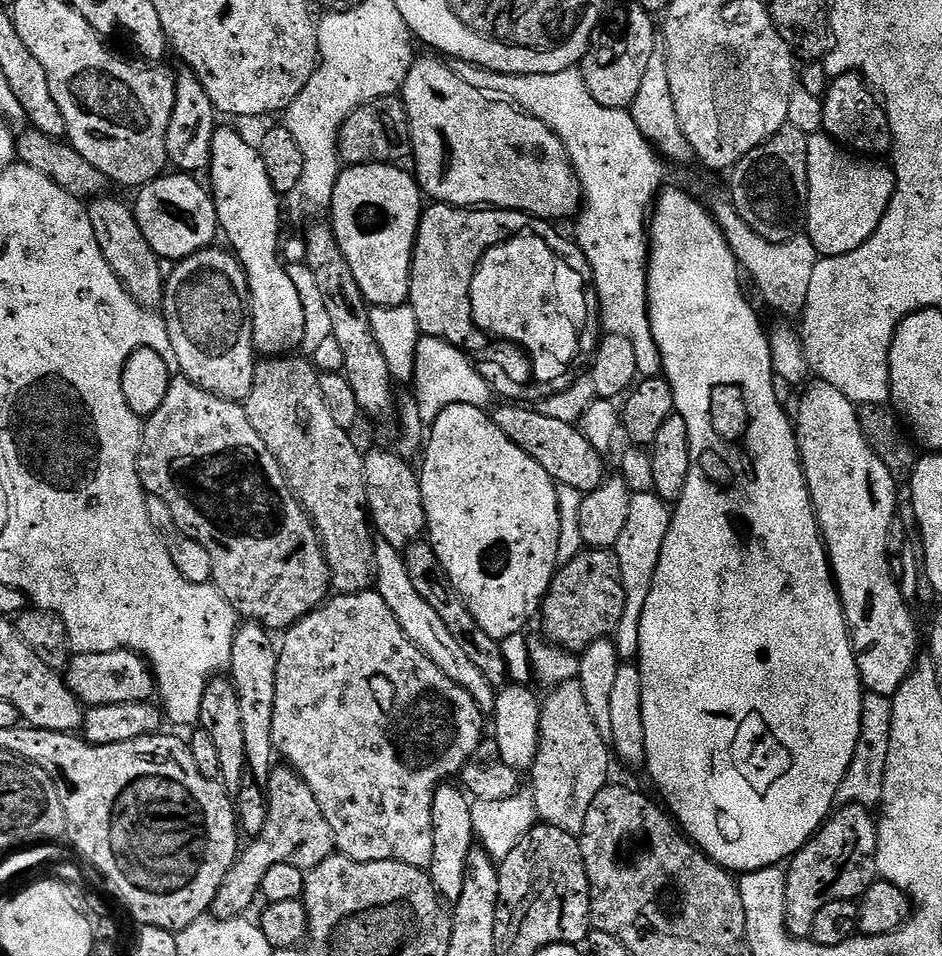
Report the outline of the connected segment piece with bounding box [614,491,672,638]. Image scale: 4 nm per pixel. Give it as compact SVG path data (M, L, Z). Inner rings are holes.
M655 491L632 493L630 511L626 518L626 527L622 529L622 538L615 546L622 586L626 590L626 610L622 610L622 622L618 622L615 635L639 637L642 610L646 610L646 598L654 582L654 570L658 570L658 558L662 558L662 542L666 542L666 530L670 530L672 508L663 495Z

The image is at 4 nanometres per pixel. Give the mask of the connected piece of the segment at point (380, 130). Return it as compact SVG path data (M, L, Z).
M399 95L378 98L358 106L346 118L338 138L338 150L345 165L353 164L394 164L408 160L412 154L412 135L406 106Z

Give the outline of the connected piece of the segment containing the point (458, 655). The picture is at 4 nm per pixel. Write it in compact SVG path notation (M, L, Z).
M381 539L376 540L374 588L380 593L382 602L386 602L390 610L394 610L394 618L398 618L398 626L402 626L406 638L410 638L410 642L414 642L414 646L418 646L418 650L422 650L422 654L426 654L426 658L430 658L430 662L434 662L434 666L438 666L438 670L446 674L446 678L454 678L454 682L458 682L458 686L462 686L462 690L466 690L466 694L470 694L470 698L478 702L485 714L492 714L497 689L486 682L486 674L482 674L482 670L478 670L478 666L474 666L474 662L470 662L469 656L462 651L462 646L458 646L458 641L454 634L450 634L446 622L438 618L438 610L434 610L434 606L430 606L430 602L426 602L422 594L418 594L414 582L410 582L401 549L390 546L390 542Z

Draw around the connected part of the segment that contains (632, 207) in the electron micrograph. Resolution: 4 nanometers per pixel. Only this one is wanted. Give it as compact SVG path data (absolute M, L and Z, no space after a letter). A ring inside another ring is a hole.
M452 60L450 67L462 82L474 86L496 98L503 98L509 104L515 104L528 116L538 118L566 146L570 162L576 171L582 193L582 207L575 217L576 233L574 239L582 250L583 263L593 272L593 289L596 294L596 306L601 329L610 335L626 338L634 350L637 370L641 377L656 378L664 371L662 356L654 342L650 330L648 313L648 250L650 247L650 213L654 201L661 191L664 180L665 161L659 152L643 136L635 125L631 111L623 108L598 106L586 90L584 75L579 67L562 70L558 74L526 74L525 76L507 76L489 68L479 68L477 64Z

